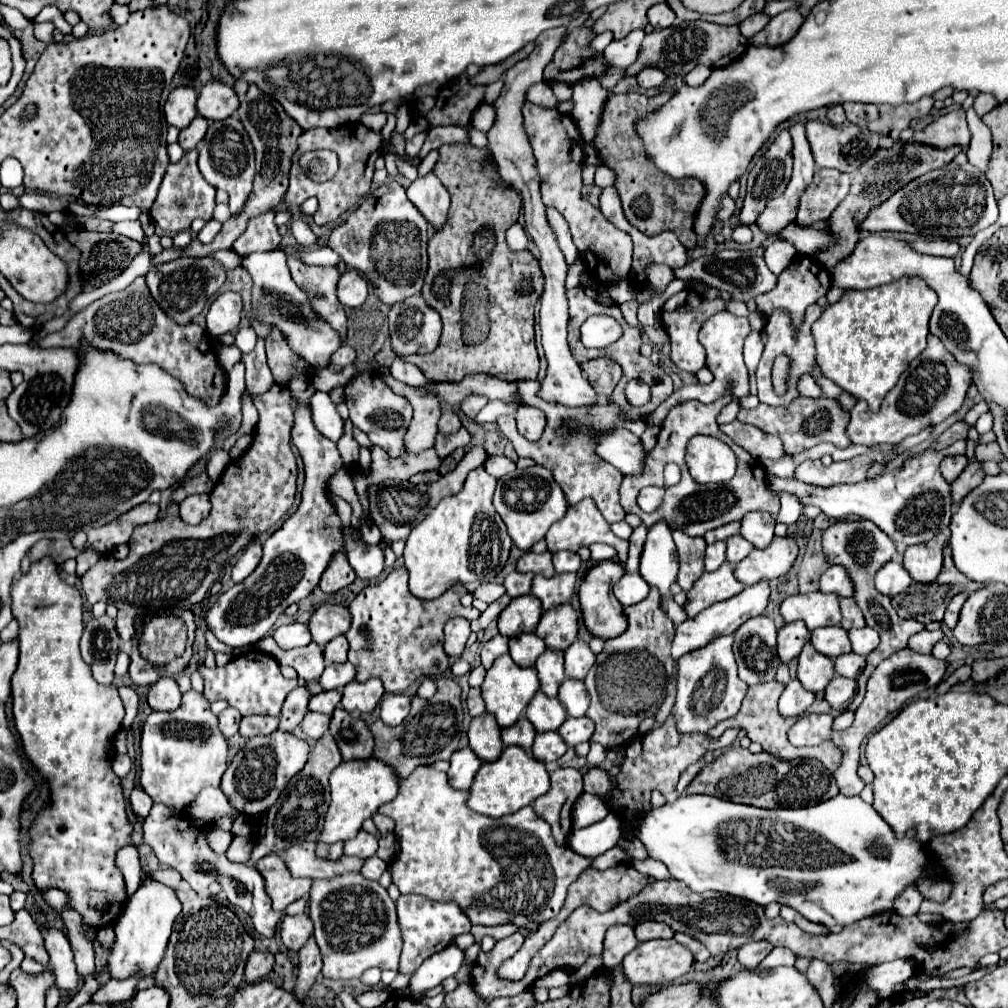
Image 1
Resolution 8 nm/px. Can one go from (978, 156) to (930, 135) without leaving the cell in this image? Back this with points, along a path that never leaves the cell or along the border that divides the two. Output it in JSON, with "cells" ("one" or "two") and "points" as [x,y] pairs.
{"cells":"two","points":[[964,150],[968,148],[968,145],[970,144],[972,138],[972,132],[968,127],[966,112]]}

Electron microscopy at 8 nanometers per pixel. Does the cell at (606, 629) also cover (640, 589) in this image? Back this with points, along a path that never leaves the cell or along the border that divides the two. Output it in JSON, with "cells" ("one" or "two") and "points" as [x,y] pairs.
{"cells":"two","points":[[624,607],[616,599],[613,588],[627,572]]}

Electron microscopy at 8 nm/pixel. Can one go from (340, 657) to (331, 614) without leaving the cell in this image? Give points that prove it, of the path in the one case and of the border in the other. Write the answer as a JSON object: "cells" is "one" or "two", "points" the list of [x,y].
{"cells":"two","points":[[323,646],[326,645],[328,641],[331,641],[332,639],[339,637],[340,635],[346,635]]}

